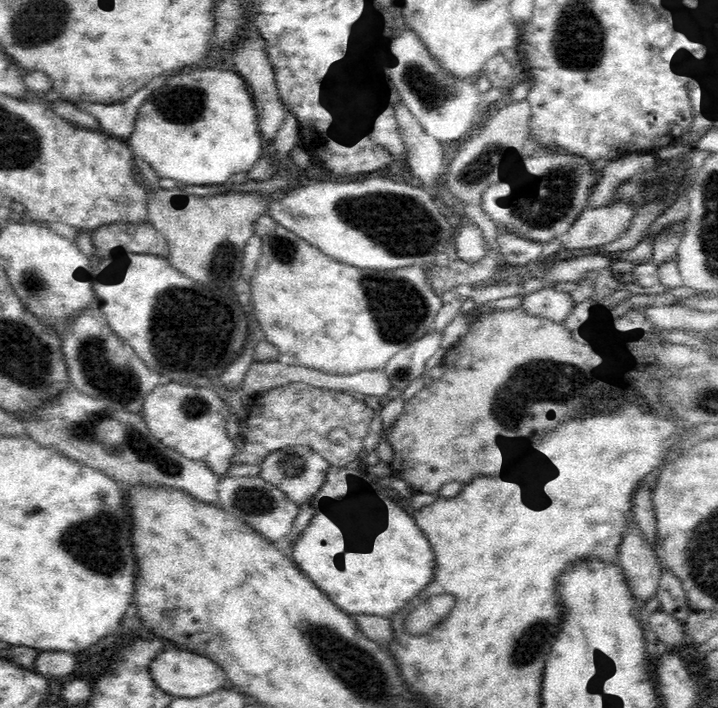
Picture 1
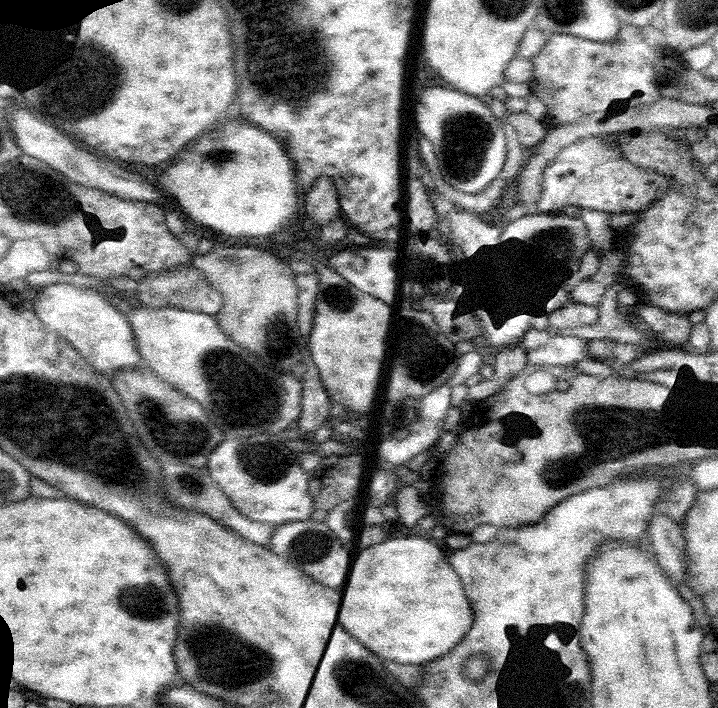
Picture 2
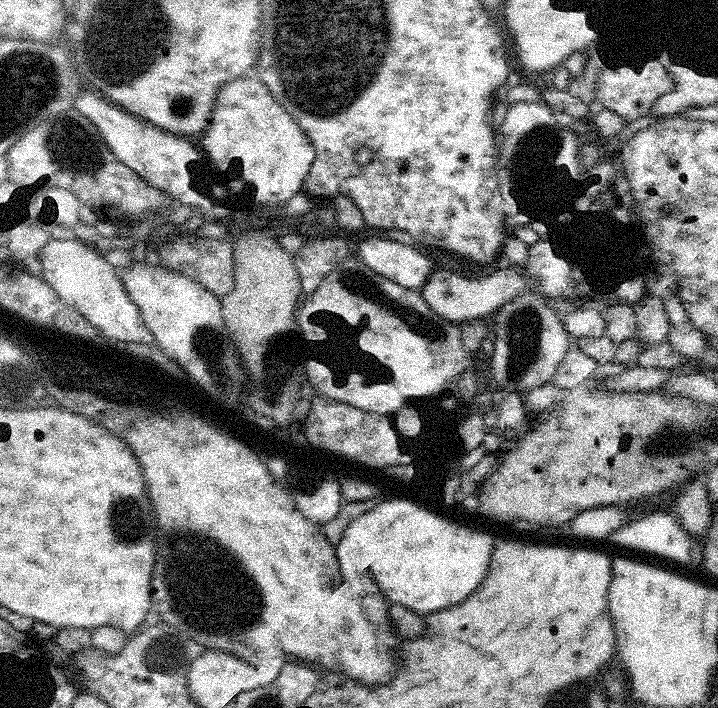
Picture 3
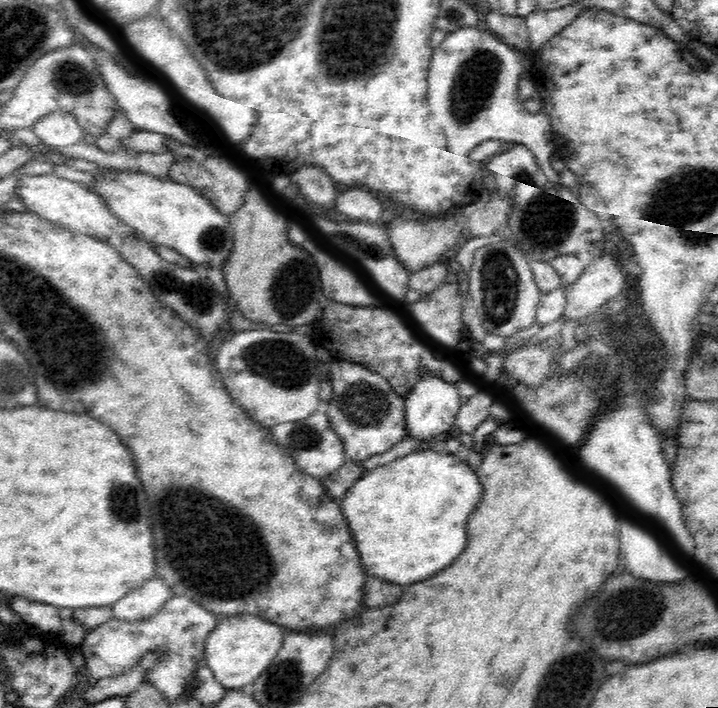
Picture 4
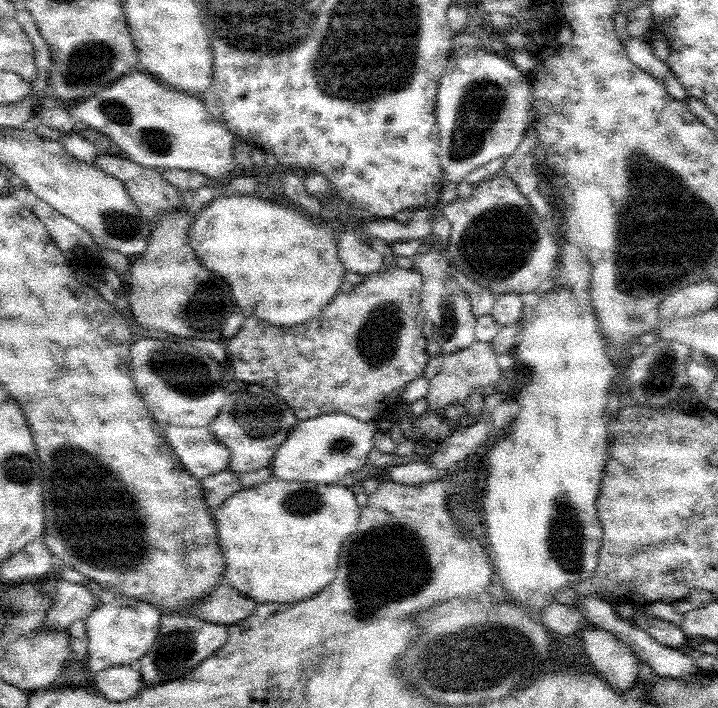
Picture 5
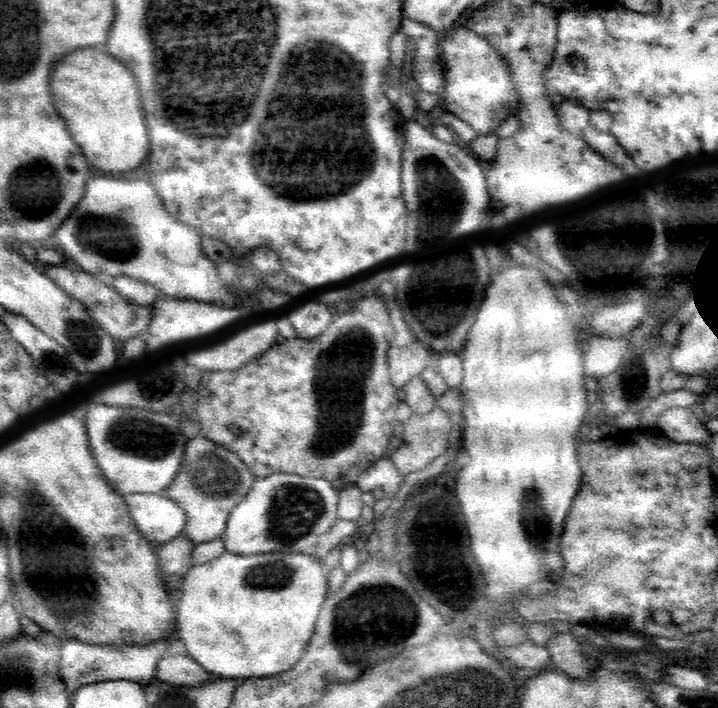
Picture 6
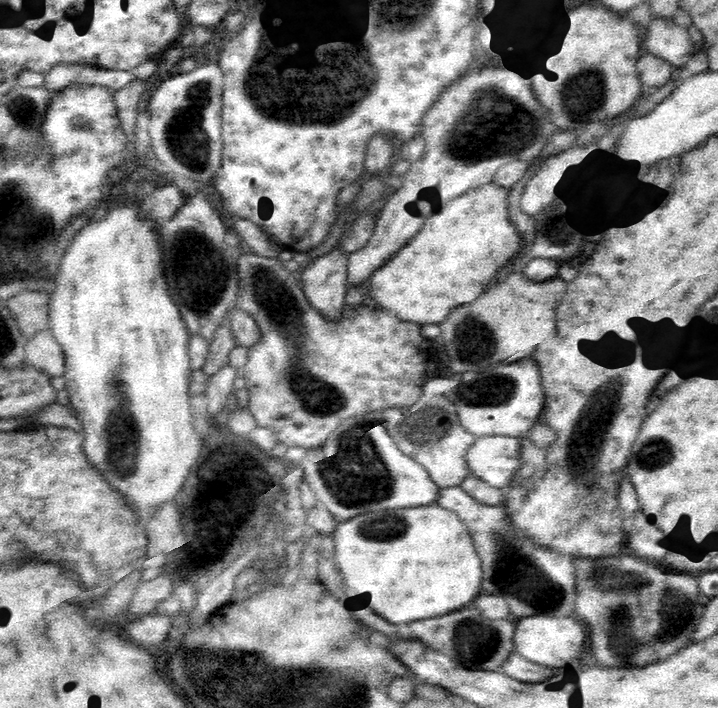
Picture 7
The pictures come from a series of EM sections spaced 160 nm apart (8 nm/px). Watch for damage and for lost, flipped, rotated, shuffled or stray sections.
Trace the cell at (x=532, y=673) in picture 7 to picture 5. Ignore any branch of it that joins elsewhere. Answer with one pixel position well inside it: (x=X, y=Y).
(x=121, y=683)

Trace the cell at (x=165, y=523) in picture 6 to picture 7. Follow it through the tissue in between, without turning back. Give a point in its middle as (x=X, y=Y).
(x=495, y=460)

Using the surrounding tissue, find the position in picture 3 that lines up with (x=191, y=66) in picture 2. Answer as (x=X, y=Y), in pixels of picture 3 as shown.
(x=238, y=38)

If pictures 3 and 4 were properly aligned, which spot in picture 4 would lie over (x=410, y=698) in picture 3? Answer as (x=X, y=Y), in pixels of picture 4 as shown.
(x=430, y=660)

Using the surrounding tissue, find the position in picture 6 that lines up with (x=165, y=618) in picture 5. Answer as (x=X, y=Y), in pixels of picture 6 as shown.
(x=159, y=695)

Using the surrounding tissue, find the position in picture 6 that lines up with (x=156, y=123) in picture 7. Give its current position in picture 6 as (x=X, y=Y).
(x=468, y=192)

